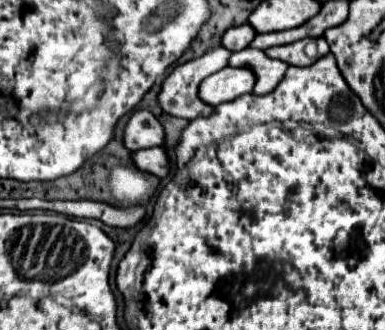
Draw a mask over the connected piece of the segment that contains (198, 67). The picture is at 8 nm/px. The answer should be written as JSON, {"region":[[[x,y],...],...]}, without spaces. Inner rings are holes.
{"region":[[[217,47],[213,51],[207,51],[205,55],[197,57],[197,59],[191,59],[183,65],[177,65],[161,83],[161,91],[157,95],[157,101],[159,101],[159,107],[173,115],[173,117],[183,117],[183,119],[195,119],[195,117],[207,117],[213,113],[213,107],[207,105],[207,103],[201,103],[201,99],[197,97],[197,89],[199,89],[199,83],[203,81],[209,75],[223,69],[227,66],[227,59],[229,59],[229,51],[223,49],[223,47]]]}

